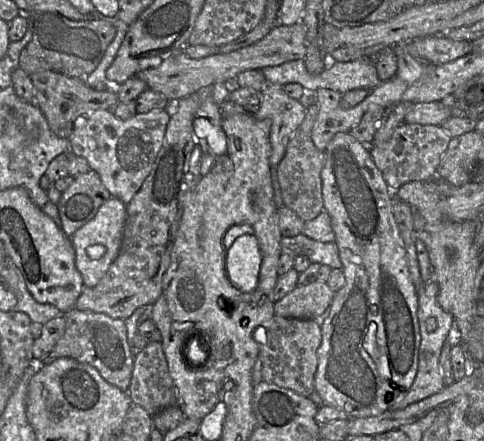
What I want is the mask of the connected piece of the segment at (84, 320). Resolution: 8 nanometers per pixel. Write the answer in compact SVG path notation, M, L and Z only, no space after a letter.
M72 308L64 313L65 331L53 350L39 365L47 365L58 358L72 358L94 367L109 384L127 392L131 381L135 354L127 341L125 321L113 319L106 314Z

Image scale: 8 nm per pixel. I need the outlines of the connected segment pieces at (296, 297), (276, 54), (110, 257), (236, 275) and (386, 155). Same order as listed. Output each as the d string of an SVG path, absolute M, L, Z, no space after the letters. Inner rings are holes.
M319 280L297 285L274 303L274 312L285 318L317 319L331 306L335 294L326 282Z
M300 20L293 25L275 25L258 42L228 53L192 59L183 50L172 51L172 53L161 57L155 66L140 71L135 77L145 82L148 89L163 94L168 100L180 100L201 88L211 88L215 83L233 81L238 74L246 70L261 70L288 61L304 60L306 32L307 27L303 20Z
M110 197L101 205L94 218L70 237L75 251L75 266L82 275L85 287L97 285L116 259L121 247L125 219L126 205L118 198Z
M254 234L237 237L226 251L225 270L230 282L242 292L252 292L258 285L262 255Z
M403 122L393 132L391 138L381 145L370 145L370 154L382 172L383 178L396 191L402 185L438 179L437 168L441 156L447 150L451 137L440 125L420 125Z

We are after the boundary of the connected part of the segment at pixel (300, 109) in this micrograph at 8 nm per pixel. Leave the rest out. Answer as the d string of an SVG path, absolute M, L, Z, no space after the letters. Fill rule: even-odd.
M267 83L261 91L260 105L255 118L270 119L271 167L277 167L285 155L294 132L305 118L306 108L300 100L286 95L283 86Z

